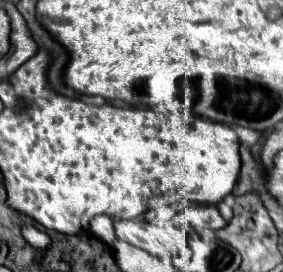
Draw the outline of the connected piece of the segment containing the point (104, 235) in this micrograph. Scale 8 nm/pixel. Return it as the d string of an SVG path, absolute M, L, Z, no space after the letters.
M98 215L92 219L90 223L90 233L94 237L98 237L100 241L104 241L106 245L112 245L116 241L116 233L114 233L114 221L106 215Z

